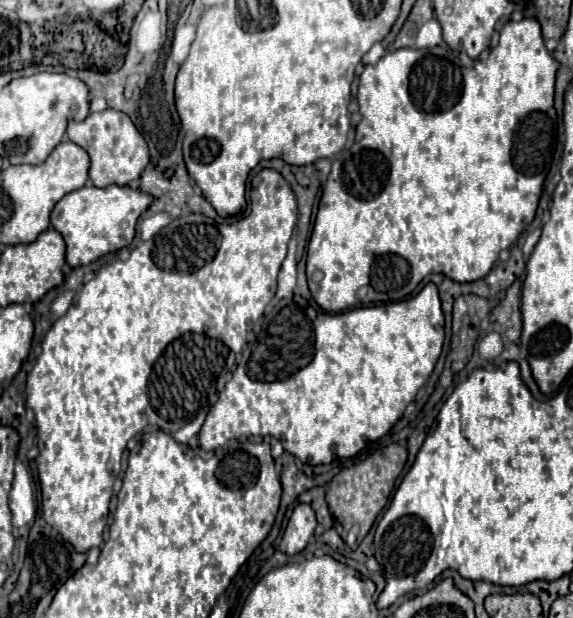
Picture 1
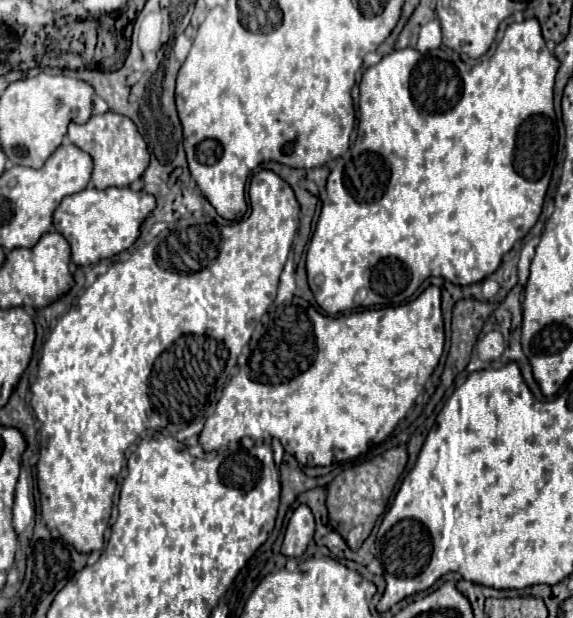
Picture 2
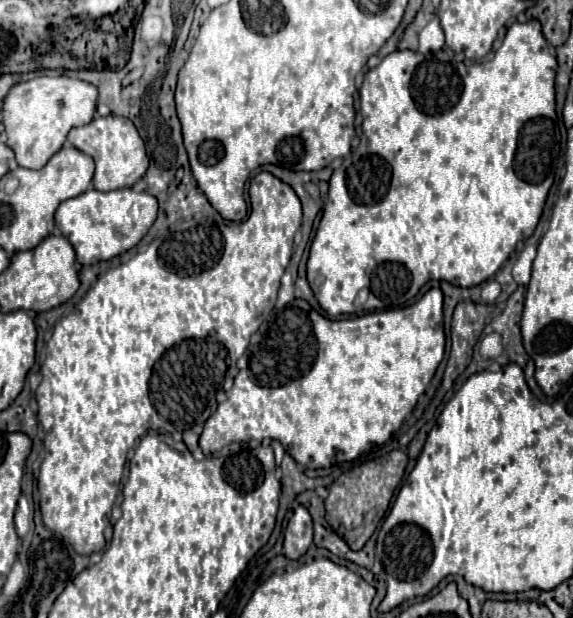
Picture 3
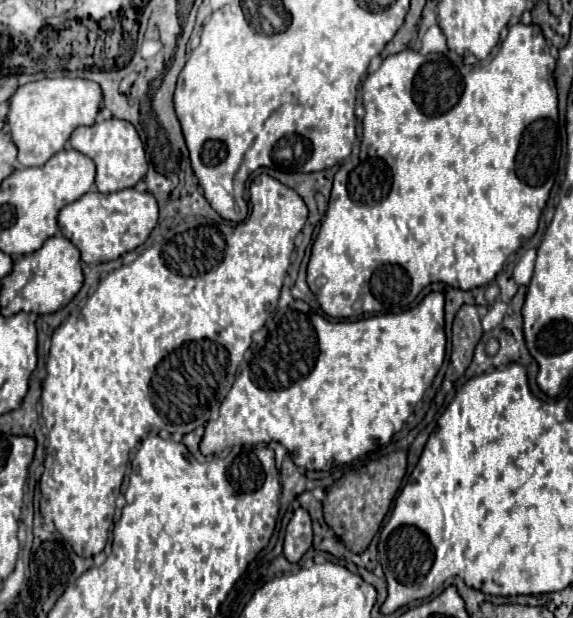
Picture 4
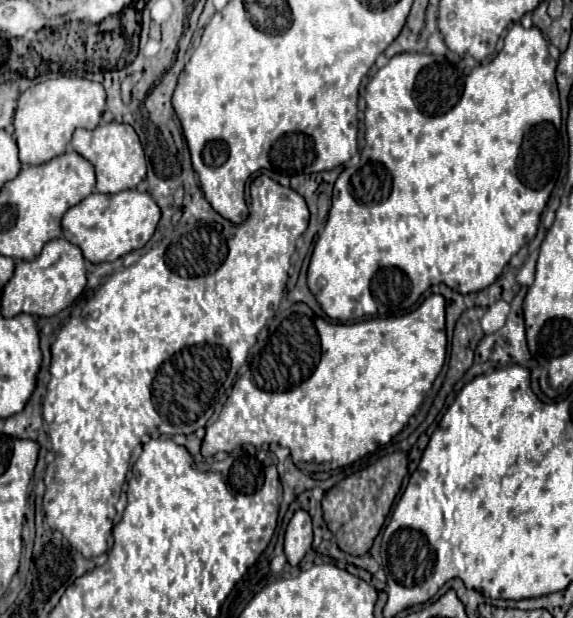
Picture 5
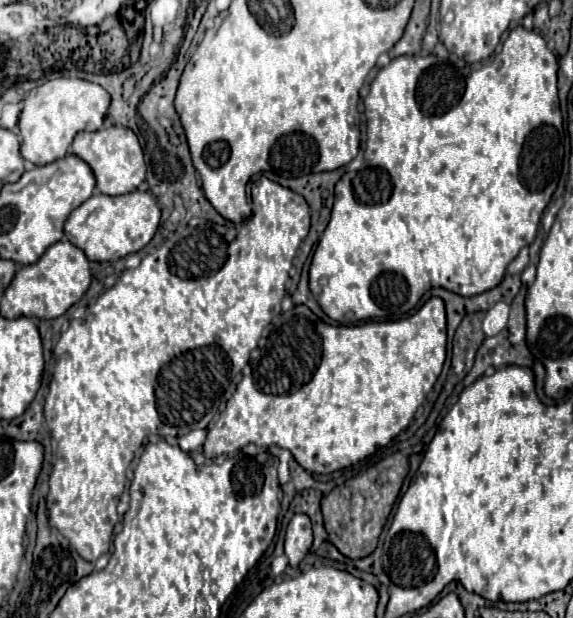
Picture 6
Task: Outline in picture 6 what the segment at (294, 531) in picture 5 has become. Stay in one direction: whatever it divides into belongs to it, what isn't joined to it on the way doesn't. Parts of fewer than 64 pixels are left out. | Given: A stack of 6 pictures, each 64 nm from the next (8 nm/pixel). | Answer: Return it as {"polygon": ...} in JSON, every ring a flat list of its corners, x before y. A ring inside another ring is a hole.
{"polygon":[[296,514,286,530,284,554,290,560,290,566,298,566,298,562,306,556,312,546,312,526,306,514]]}

